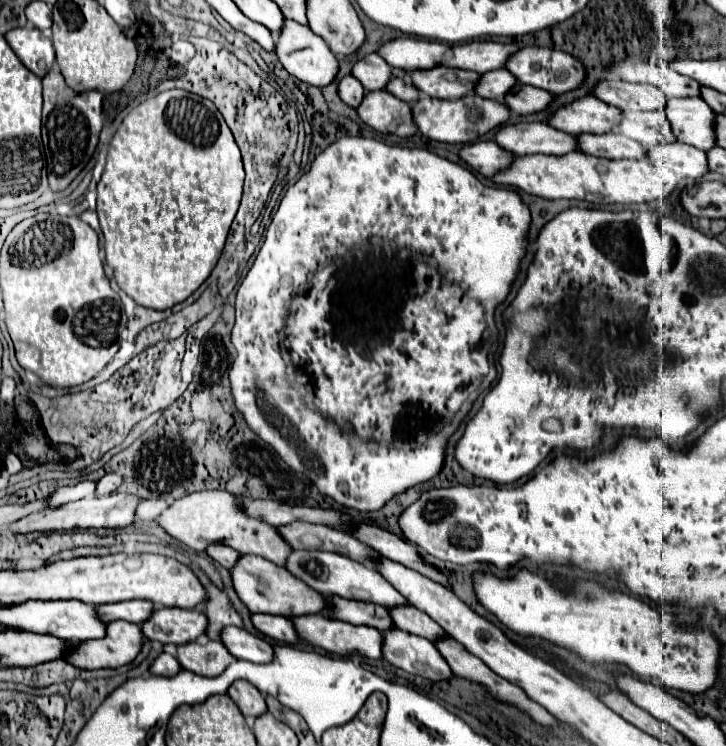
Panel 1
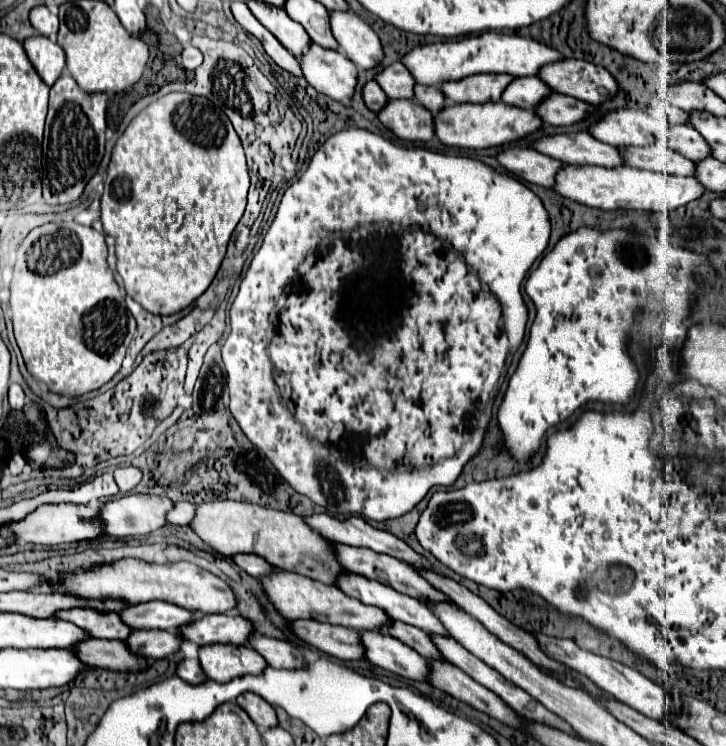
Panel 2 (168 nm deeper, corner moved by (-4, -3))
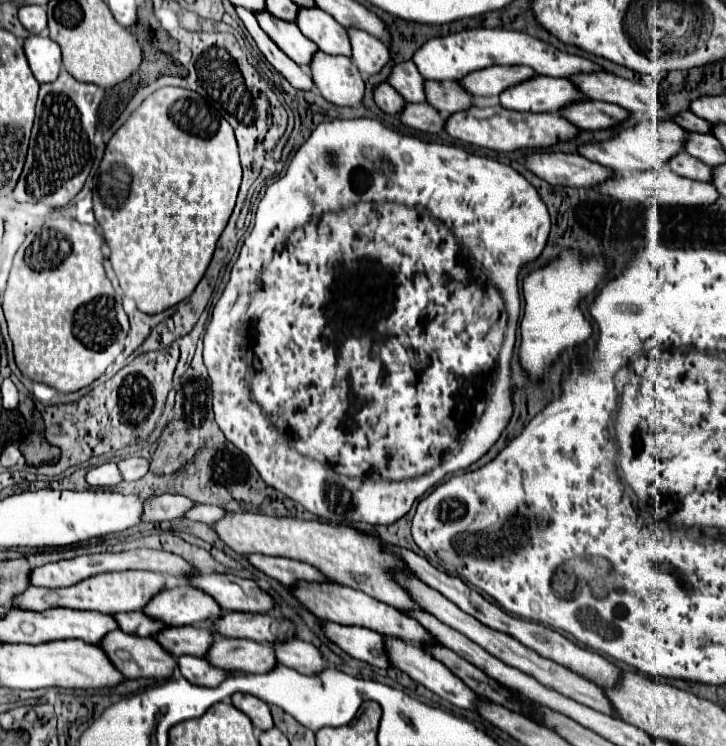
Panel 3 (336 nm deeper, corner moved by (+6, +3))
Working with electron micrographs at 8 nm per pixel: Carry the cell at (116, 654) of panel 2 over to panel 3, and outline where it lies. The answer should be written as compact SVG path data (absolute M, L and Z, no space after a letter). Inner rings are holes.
M111 631L101 641L101 647L127 679L173 679L177 661L171 653L165 653L153 637L143 639L121 631Z

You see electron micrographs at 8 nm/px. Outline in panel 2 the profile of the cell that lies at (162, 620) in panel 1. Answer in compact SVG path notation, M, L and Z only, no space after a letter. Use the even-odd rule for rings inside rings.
M227 613L227 615L203 615L183 627L179 627L181 639L187 639L197 645L211 645L211 643L247 643L251 635L251 623L241 615Z

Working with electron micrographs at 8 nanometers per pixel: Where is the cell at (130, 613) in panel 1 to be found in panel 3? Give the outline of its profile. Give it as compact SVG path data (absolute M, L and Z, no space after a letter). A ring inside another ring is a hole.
M189 581L163 589L143 611L173 627L211 623L223 615L223 609L213 601L213 597L201 593L201 589L193 589Z

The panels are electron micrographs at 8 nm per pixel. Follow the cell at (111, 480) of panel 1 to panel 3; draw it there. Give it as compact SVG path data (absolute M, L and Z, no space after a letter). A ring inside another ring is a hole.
M127 457L117 463L125 481L137 481L149 471L149 461L143 457Z

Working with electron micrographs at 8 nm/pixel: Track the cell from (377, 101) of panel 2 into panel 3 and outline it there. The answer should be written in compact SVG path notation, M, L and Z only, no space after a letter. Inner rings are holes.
M387 83L375 87L375 103L389 115L401 115L401 111L405 109L405 99Z

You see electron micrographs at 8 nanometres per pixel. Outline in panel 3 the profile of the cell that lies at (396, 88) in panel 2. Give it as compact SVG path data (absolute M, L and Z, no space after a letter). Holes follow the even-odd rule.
M405 61L393 67L389 85L393 85L407 103L423 103L425 101L425 79L417 71L413 61Z

